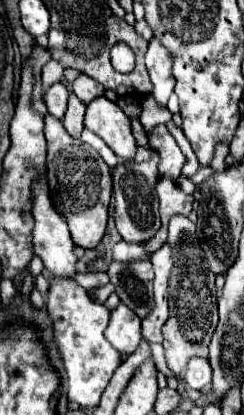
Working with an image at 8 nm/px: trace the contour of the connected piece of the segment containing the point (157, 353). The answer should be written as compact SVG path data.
M151 343L150 348L151 348L152 357L157 370L163 373L166 377L174 377L178 379L179 376L173 373L166 364L164 348L162 344Z

